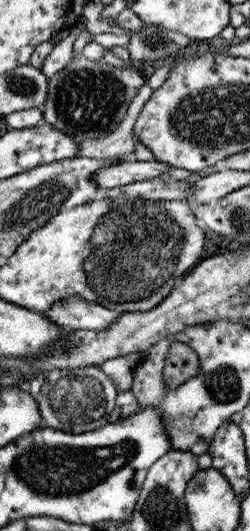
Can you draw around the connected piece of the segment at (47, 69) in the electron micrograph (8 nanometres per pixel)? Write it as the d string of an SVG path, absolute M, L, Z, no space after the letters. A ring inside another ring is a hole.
M84 18L76 22L76 24L66 30L65 37L58 43L53 44L51 51L45 56L40 70L43 76L51 78L56 72L59 72L67 63L71 62L71 45L75 38L81 34L85 27Z

